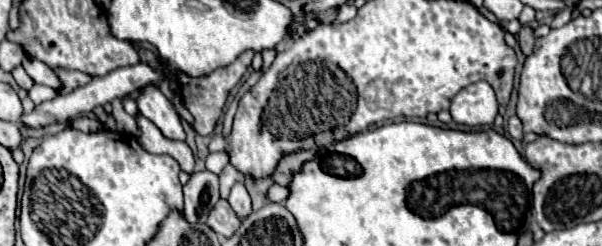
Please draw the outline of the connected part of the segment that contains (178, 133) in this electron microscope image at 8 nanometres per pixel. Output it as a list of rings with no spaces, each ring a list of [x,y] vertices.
[[[145,85],[137,97],[139,111],[151,119],[165,137],[169,139],[185,139],[185,131],[177,111],[171,101],[161,93],[157,85]]]

